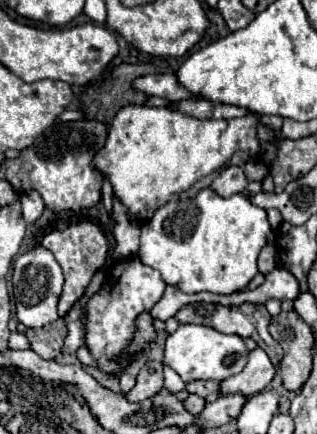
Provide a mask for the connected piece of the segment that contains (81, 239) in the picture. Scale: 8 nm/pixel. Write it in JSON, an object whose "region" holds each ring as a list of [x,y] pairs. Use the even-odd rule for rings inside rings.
{"region":[[[83,220],[83,222],[67,226],[65,230],[53,230],[49,234],[45,234],[41,240],[41,246],[51,250],[55,260],[63,268],[65,286],[63,286],[63,294],[59,298],[59,316],[65,316],[71,310],[71,306],[85,294],[95,272],[105,264],[107,252],[109,252],[109,240],[105,238],[105,234],[101,232],[101,228],[97,224]]]}

